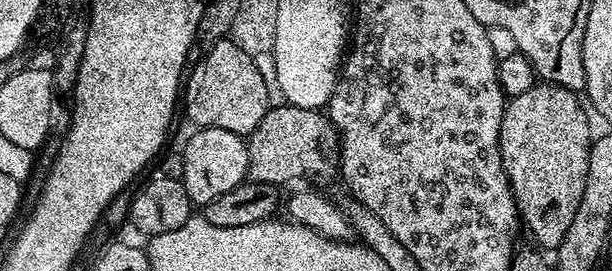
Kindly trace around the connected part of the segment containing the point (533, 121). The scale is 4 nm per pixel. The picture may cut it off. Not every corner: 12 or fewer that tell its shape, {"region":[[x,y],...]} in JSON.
{"region":[[579,93],[509,97],[502,165],[535,245],[557,250],[592,143]]}

